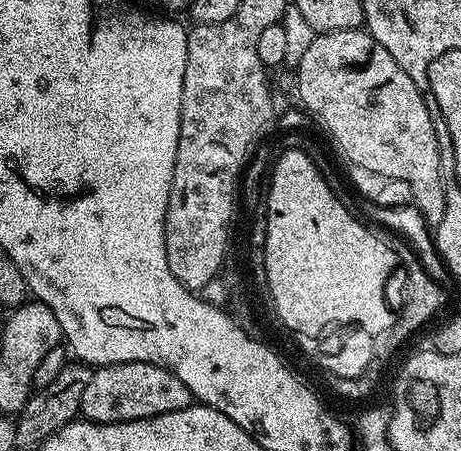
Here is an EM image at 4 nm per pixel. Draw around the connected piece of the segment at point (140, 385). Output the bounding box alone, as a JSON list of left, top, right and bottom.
[80,363,193,423]

